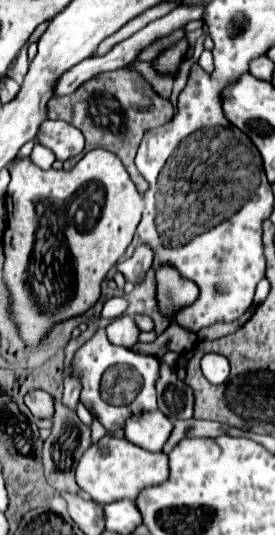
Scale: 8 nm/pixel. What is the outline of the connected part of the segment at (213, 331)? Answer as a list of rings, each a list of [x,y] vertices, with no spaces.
[[[252,308],[248,310],[248,312],[244,312],[240,318],[236,318],[234,322],[220,322],[220,324],[214,324],[214,326],[208,326],[200,329],[196,334],[198,340],[215,340],[226,336],[228,334],[232,334],[242,326],[242,324],[246,324],[248,320],[250,320],[250,316],[252,316]]]

